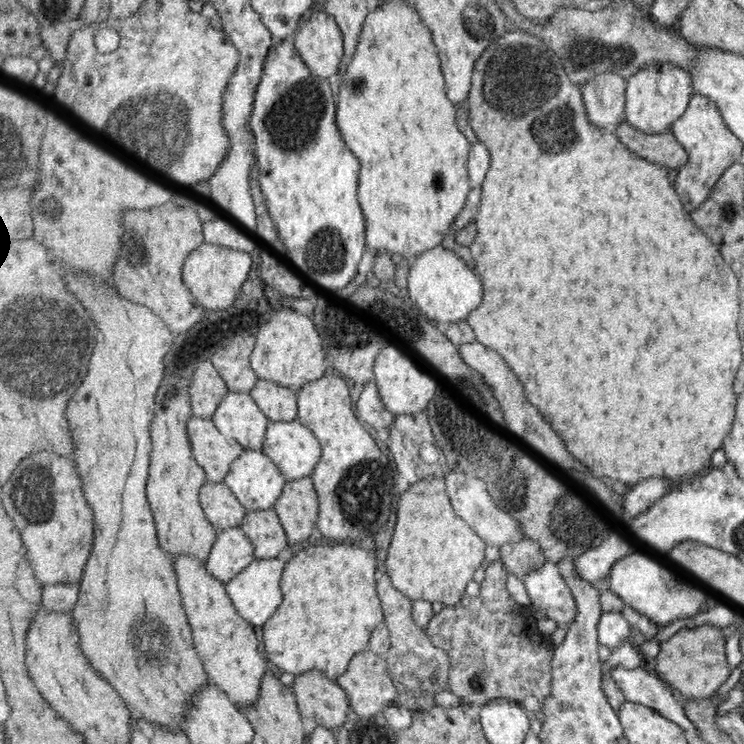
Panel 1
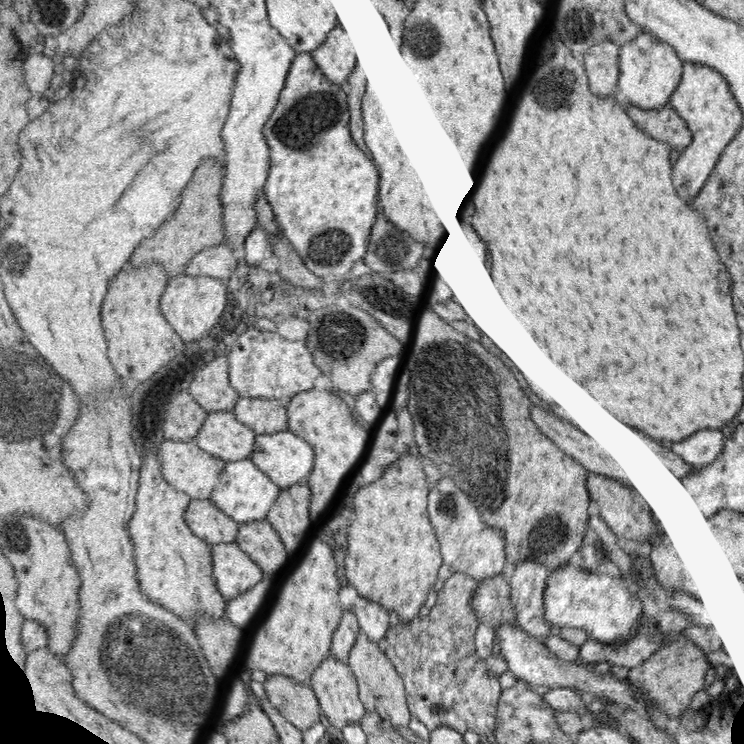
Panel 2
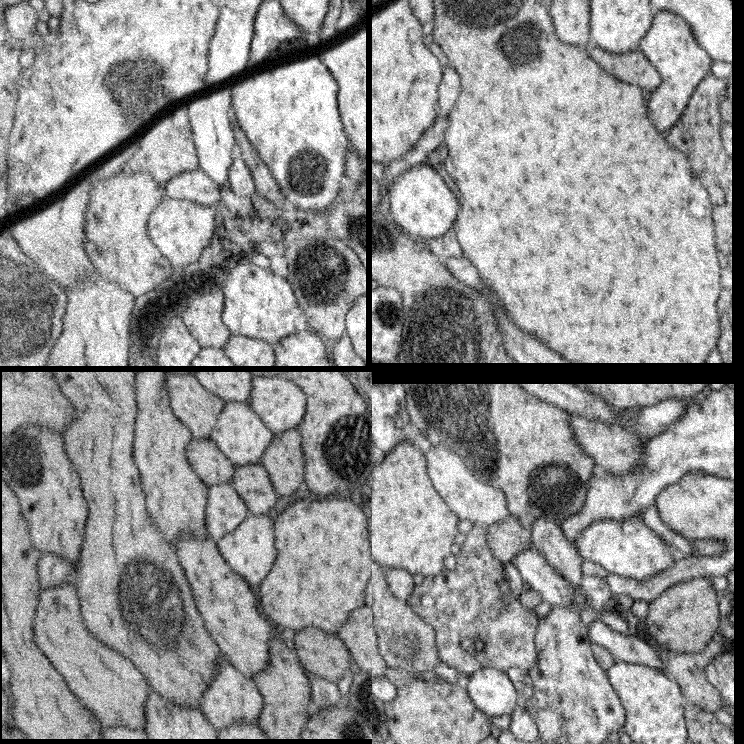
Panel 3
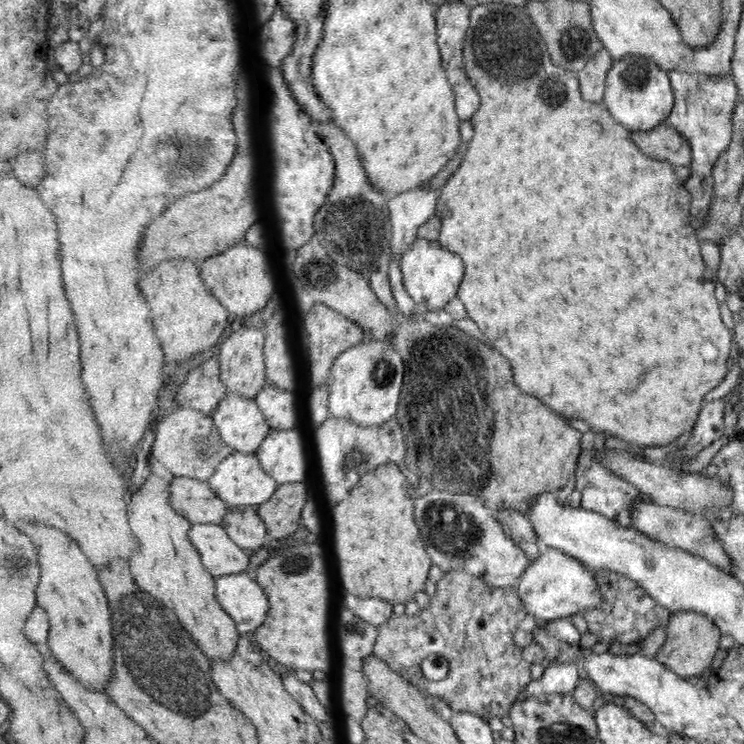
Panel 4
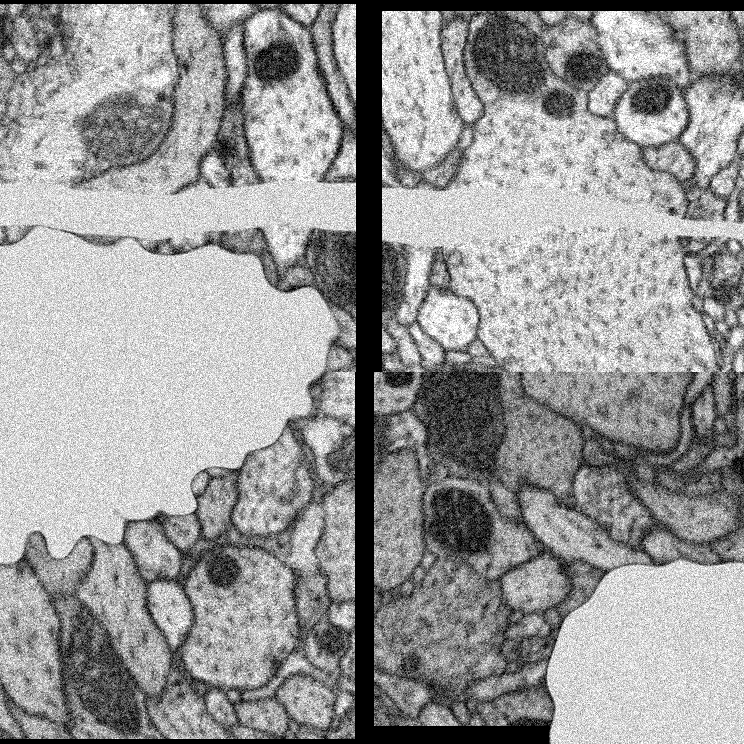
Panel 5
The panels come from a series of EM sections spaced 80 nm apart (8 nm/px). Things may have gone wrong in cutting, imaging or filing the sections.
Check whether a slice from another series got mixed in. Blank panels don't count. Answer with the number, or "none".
none

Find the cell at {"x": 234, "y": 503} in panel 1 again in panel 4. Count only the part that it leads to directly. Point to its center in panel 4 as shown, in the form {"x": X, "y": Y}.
{"x": 193, "y": 498}

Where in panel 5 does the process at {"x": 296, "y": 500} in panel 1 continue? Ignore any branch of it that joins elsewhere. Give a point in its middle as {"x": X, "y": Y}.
{"x": 215, "y": 510}

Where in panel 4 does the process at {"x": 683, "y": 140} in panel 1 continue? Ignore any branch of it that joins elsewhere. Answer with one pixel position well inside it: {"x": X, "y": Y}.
{"x": 705, "y": 104}

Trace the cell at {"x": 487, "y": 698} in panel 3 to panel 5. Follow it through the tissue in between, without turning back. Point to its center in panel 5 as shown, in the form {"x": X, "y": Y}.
{"x": 437, "y": 717}

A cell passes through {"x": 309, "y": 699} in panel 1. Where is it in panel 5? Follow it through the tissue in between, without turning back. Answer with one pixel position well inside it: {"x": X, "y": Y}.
{"x": 268, "y": 716}

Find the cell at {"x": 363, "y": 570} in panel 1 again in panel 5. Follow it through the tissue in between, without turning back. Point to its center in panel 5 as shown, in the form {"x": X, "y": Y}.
{"x": 246, "y": 620}

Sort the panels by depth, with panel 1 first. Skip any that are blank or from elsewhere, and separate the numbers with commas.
1, 3, 2, 4, 5

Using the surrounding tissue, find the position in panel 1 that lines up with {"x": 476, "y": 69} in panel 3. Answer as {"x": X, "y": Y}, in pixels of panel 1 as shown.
{"x": 504, "y": 152}

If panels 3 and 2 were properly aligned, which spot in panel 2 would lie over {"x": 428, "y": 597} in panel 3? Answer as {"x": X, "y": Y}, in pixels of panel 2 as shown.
{"x": 400, "y": 648}

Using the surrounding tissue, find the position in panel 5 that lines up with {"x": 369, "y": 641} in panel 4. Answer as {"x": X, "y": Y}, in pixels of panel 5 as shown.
{"x": 338, "y": 655}

